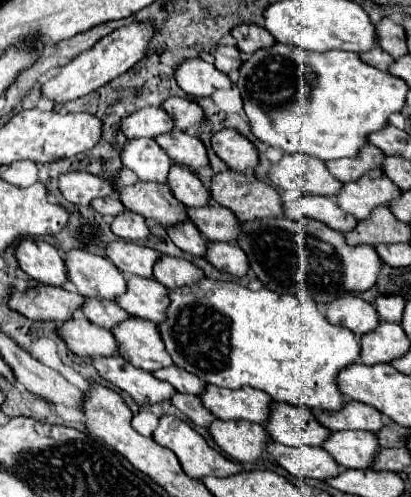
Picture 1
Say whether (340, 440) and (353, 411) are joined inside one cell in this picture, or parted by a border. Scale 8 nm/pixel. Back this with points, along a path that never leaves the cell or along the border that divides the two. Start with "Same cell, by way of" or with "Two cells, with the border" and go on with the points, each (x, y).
Two cells, with the border (332, 432), (364, 431), (377, 434)

